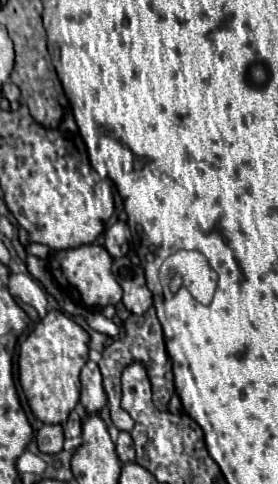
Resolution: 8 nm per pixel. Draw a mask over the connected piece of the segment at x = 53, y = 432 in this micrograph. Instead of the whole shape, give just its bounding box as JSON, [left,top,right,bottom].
[36,425,64,455]

